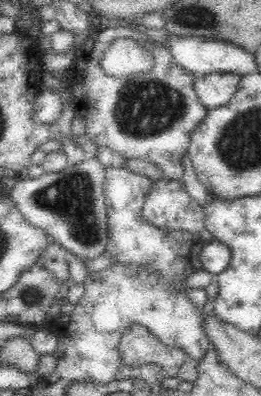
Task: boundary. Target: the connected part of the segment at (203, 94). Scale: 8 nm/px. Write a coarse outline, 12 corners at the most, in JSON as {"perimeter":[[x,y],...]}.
{"perimeter":[[212,72],[193,80],[198,100],[223,107],[242,76]]}

